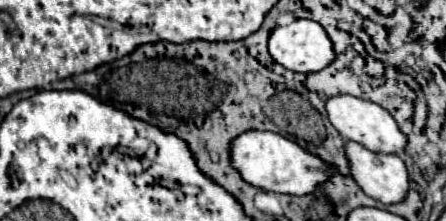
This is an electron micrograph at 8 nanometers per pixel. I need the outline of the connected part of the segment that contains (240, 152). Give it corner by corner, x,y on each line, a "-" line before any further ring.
248,130
238,134
230,144
230,164
244,182
250,186
256,186
260,190
270,192
282,192
282,194
310,194
314,188
328,180
330,170
324,166
324,162
306,150
302,150
296,142
274,134
274,132
260,132
260,130

